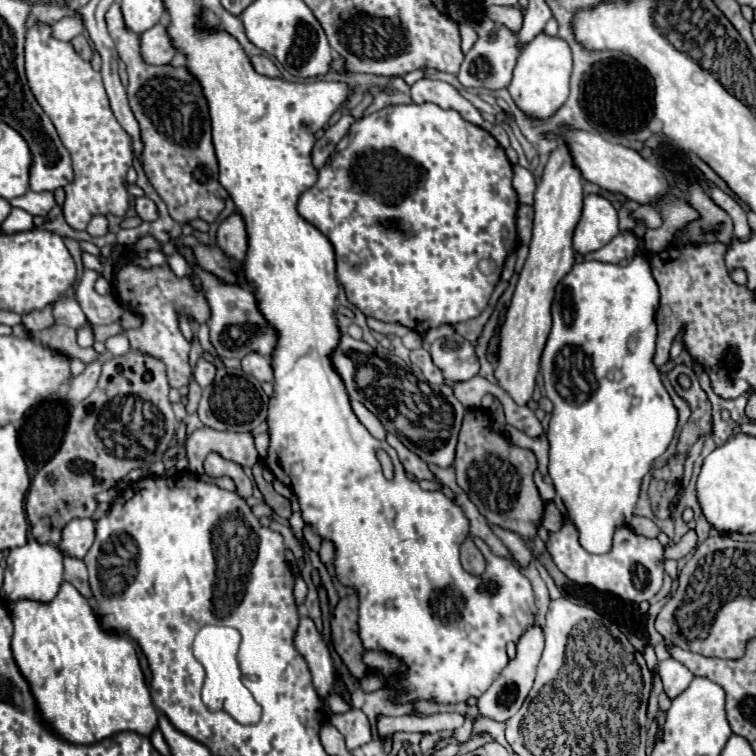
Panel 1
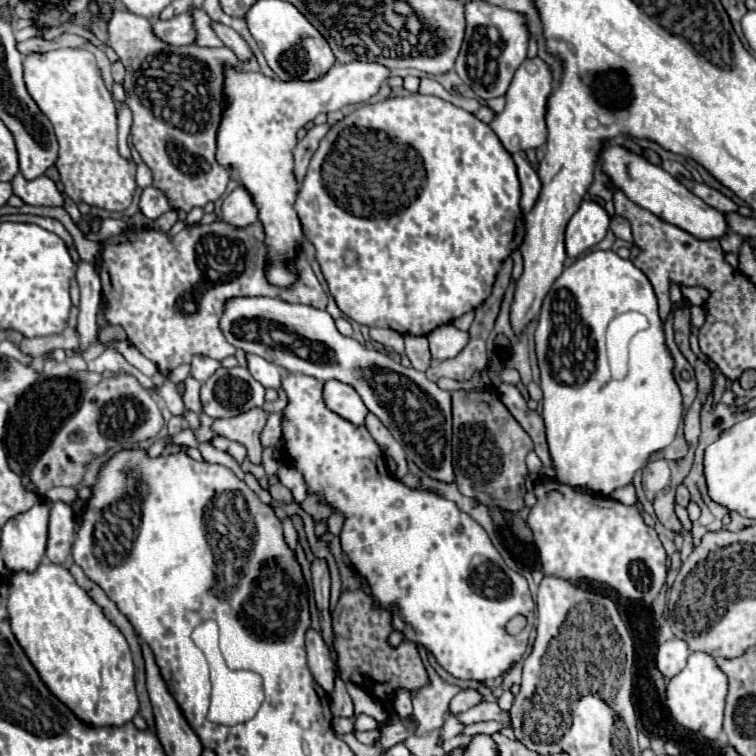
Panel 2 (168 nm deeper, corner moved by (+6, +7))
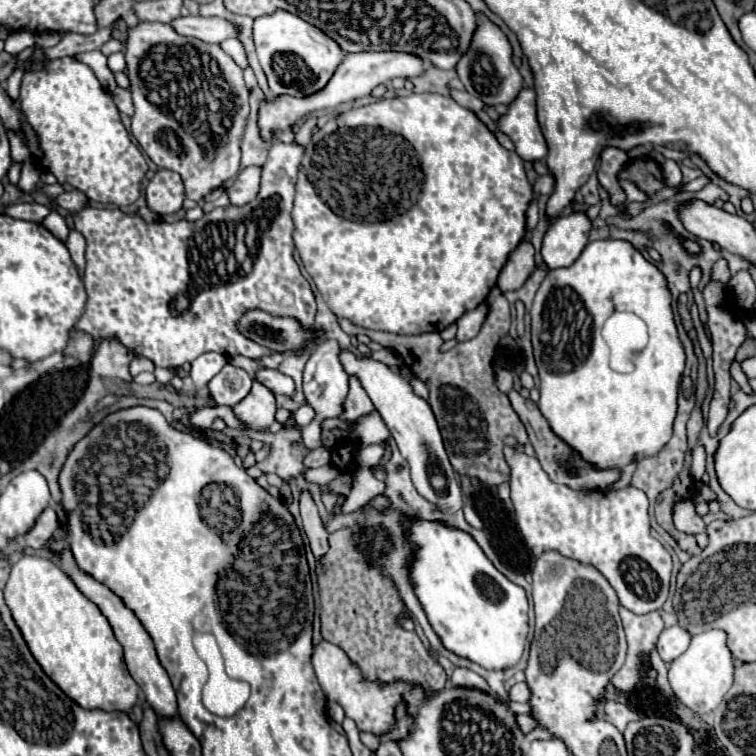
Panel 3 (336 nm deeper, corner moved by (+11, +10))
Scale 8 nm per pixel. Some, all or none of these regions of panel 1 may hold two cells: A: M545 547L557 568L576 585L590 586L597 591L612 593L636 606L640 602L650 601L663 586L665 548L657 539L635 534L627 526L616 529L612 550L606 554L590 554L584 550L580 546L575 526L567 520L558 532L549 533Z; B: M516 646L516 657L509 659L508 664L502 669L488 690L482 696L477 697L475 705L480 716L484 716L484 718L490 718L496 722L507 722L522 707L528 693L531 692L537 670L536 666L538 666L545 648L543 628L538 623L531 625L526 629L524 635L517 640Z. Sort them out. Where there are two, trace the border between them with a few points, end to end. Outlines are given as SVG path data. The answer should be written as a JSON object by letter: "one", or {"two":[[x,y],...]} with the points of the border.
{"A":"one","B":"one"}

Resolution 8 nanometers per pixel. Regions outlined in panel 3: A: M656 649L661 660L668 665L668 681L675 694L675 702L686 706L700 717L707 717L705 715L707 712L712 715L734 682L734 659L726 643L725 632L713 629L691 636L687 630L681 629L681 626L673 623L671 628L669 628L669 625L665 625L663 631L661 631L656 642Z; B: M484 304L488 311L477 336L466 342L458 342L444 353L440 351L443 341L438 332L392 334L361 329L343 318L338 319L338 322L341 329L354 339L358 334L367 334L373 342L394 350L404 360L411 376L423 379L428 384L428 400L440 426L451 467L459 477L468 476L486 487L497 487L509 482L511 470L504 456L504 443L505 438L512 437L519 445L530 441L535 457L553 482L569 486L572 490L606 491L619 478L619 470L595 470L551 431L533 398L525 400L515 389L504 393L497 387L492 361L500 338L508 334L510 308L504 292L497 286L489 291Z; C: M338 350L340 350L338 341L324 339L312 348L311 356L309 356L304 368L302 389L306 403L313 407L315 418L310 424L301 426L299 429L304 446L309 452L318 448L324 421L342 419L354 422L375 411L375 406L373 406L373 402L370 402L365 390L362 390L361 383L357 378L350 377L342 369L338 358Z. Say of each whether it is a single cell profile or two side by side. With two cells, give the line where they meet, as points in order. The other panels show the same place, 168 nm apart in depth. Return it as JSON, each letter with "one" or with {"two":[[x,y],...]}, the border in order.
{"A":{"two":[[692,636],[684,652],[669,665]]},"B":{"two":[[506,393],[512,409],[524,426],[528,440]]},"C":{"two":[[350,377],[348,379],[348,393],[343,411],[339,416],[340,418]]}}

